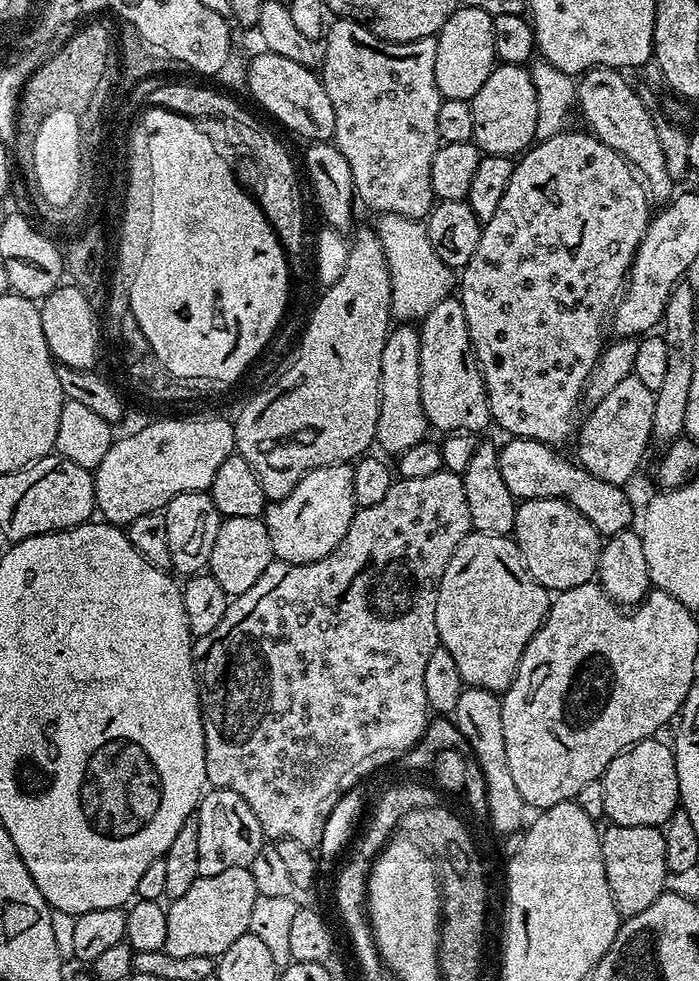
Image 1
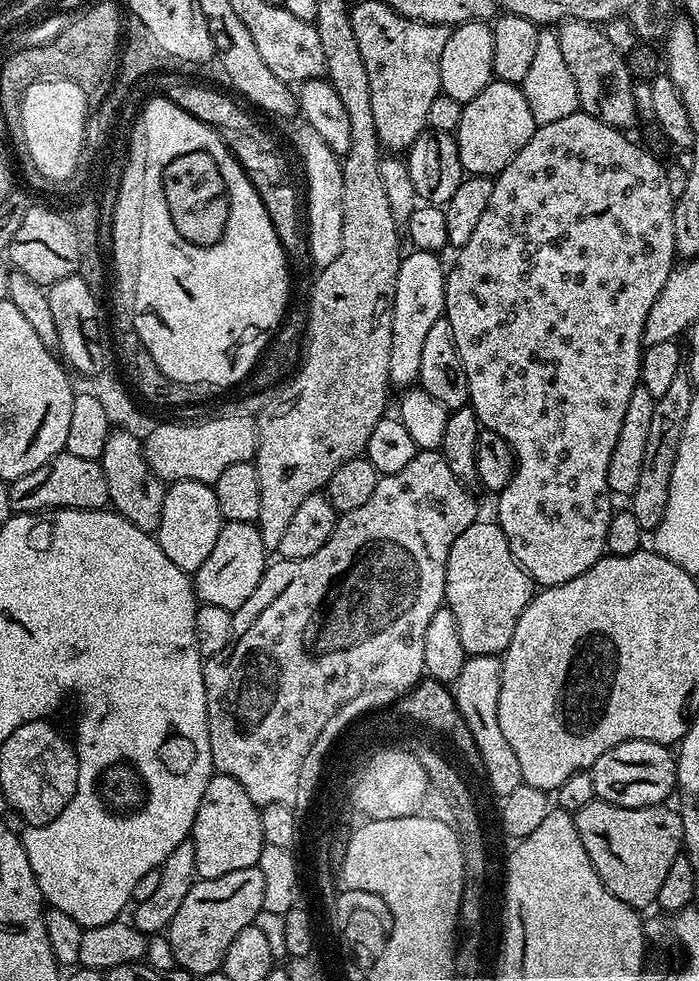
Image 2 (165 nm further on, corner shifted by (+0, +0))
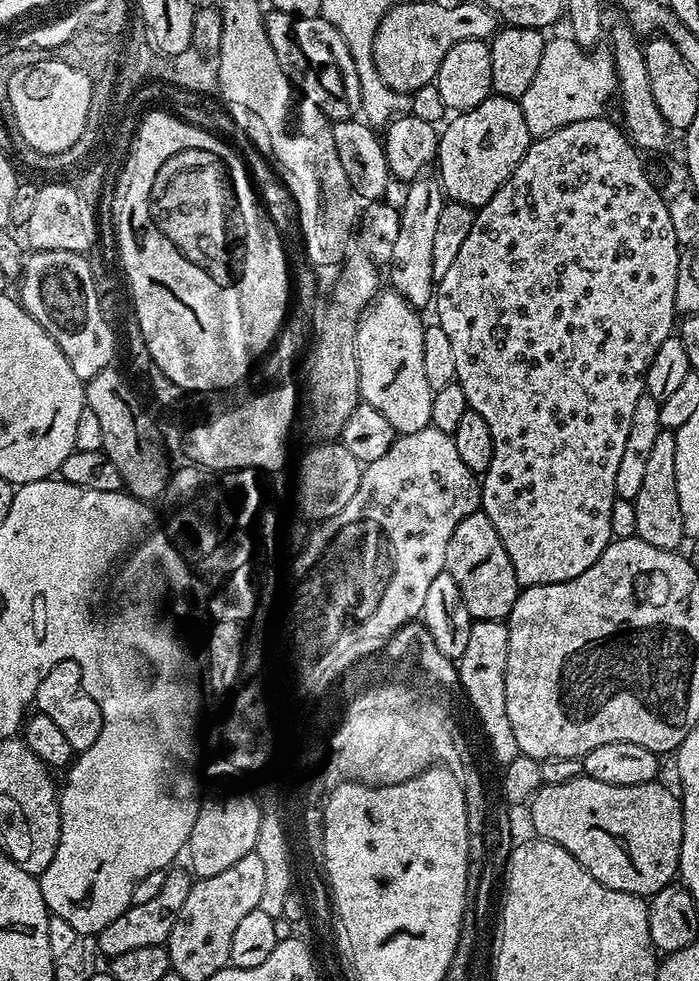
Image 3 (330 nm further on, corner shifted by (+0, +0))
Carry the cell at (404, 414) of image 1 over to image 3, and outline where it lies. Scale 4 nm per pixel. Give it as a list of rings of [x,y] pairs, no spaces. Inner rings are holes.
[[[425,174],[407,185],[404,204],[399,205],[398,239],[394,242],[394,250],[390,250],[386,265],[386,280],[392,283],[389,284],[391,291],[398,293],[417,310],[424,310],[434,300],[434,289],[438,283],[434,274],[434,233],[438,227],[438,214],[442,214],[446,203],[439,183],[430,177]]]

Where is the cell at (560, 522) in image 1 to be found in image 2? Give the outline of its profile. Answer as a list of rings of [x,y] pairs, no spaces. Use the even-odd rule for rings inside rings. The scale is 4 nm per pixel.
[[[578,110],[574,114],[566,114],[566,118],[558,118],[558,122],[539,125],[536,133],[530,138],[530,142],[526,142],[526,146],[522,146],[522,150],[518,150],[518,154],[514,154],[514,158],[502,169],[499,176],[492,180],[492,185],[494,186],[494,191],[490,193],[490,202],[487,204],[485,212],[482,213],[482,218],[479,220],[474,234],[470,237],[470,242],[466,242],[466,246],[459,248],[455,253],[456,261],[453,262],[452,268],[450,264],[450,267],[447,269],[444,281],[443,319],[447,320],[452,331],[456,353],[462,362],[462,370],[466,370],[470,407],[476,412],[476,417],[487,431],[497,432],[512,447],[512,455],[514,457],[512,477],[508,485],[495,497],[495,523],[500,525],[502,534],[506,534],[506,542],[510,546],[514,558],[520,563],[521,568],[532,577],[537,585],[551,586],[561,584],[562,582],[570,582],[570,578],[578,578],[578,574],[590,570],[590,566],[594,566],[598,563],[600,557],[605,555],[608,547],[606,530],[610,526],[614,515],[614,507],[612,508],[614,493],[608,488],[610,454],[614,454],[614,445],[618,442],[618,433],[622,430],[622,418],[626,418],[626,406],[630,406],[630,394],[634,394],[634,390],[640,384],[640,357],[643,356],[646,347],[644,342],[646,314],[650,314],[650,306],[654,306],[654,298],[658,298],[662,286],[666,286],[668,276],[672,273],[674,267],[674,261],[677,259],[676,247],[674,246],[674,218],[672,217],[674,188],[672,192],[671,186],[668,185],[667,170],[646,149],[639,148],[628,137],[628,134],[625,134],[621,129],[610,126],[605,120],[601,120],[599,115],[593,114],[588,110]]]

